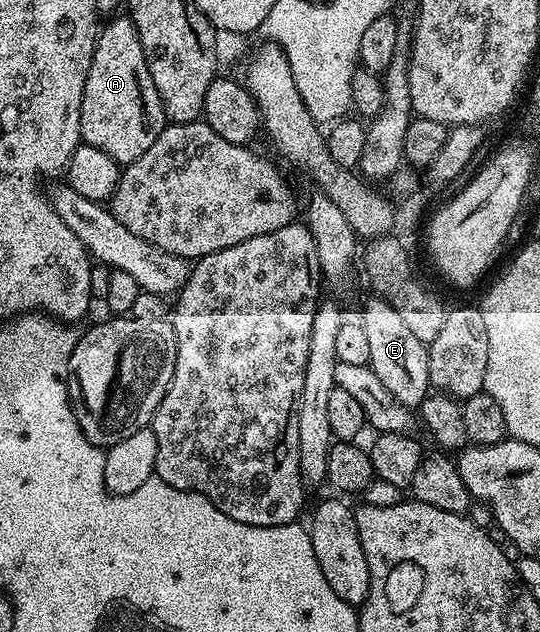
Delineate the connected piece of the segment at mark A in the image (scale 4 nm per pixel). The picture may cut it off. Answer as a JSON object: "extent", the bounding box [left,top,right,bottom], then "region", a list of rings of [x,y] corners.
{"extent":[80,17,166,164],"region":[[[131,17],[115,18],[105,30],[103,27],[99,31],[96,40],[90,76],[86,76],[82,96],[80,136],[87,145],[102,148],[106,156],[127,164],[138,160],[138,156],[158,140],[166,125],[166,115],[136,26]]]}

